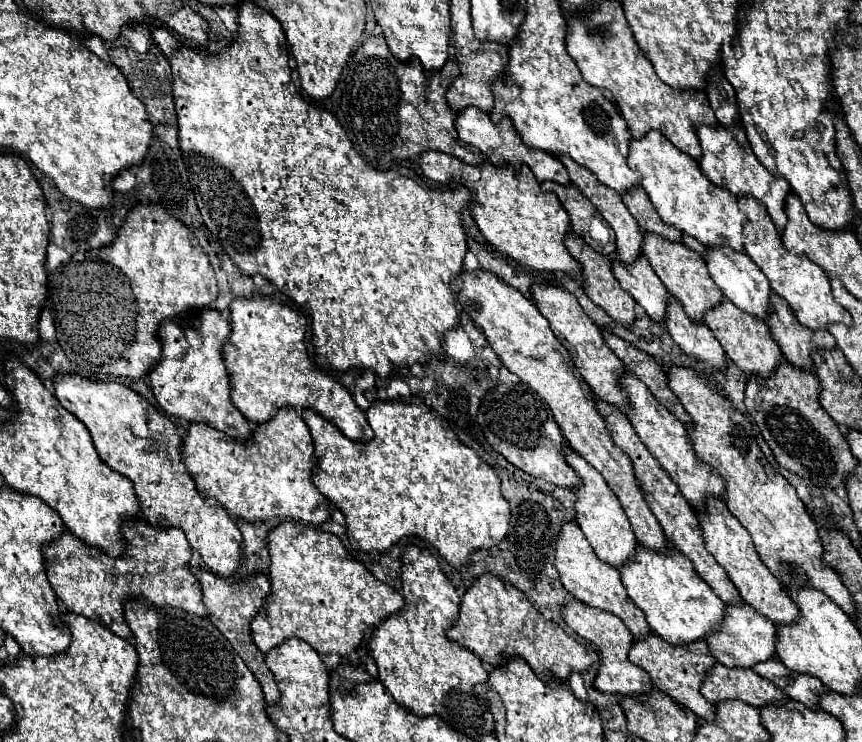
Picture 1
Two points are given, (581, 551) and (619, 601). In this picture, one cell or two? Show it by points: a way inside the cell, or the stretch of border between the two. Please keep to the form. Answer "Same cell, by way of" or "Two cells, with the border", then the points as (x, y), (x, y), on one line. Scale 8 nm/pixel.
Same cell, by way of (589, 582), (610, 596)

